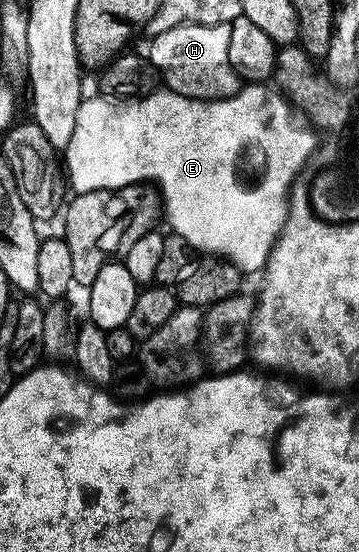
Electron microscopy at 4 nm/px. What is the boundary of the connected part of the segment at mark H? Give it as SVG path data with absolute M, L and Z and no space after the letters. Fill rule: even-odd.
M230 24L178 25L164 33L154 34L151 40L149 60L161 74L161 81L172 93L180 93L198 101L212 101L216 98L217 85L225 84L234 76L234 69L228 61Z

